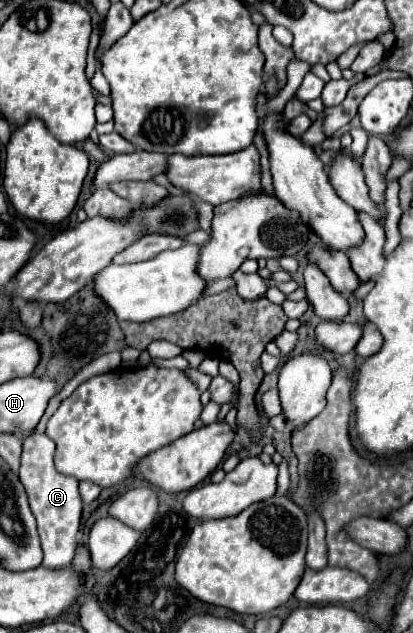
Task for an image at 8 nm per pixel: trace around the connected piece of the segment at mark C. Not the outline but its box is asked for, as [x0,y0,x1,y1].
[20,434,82,570]

